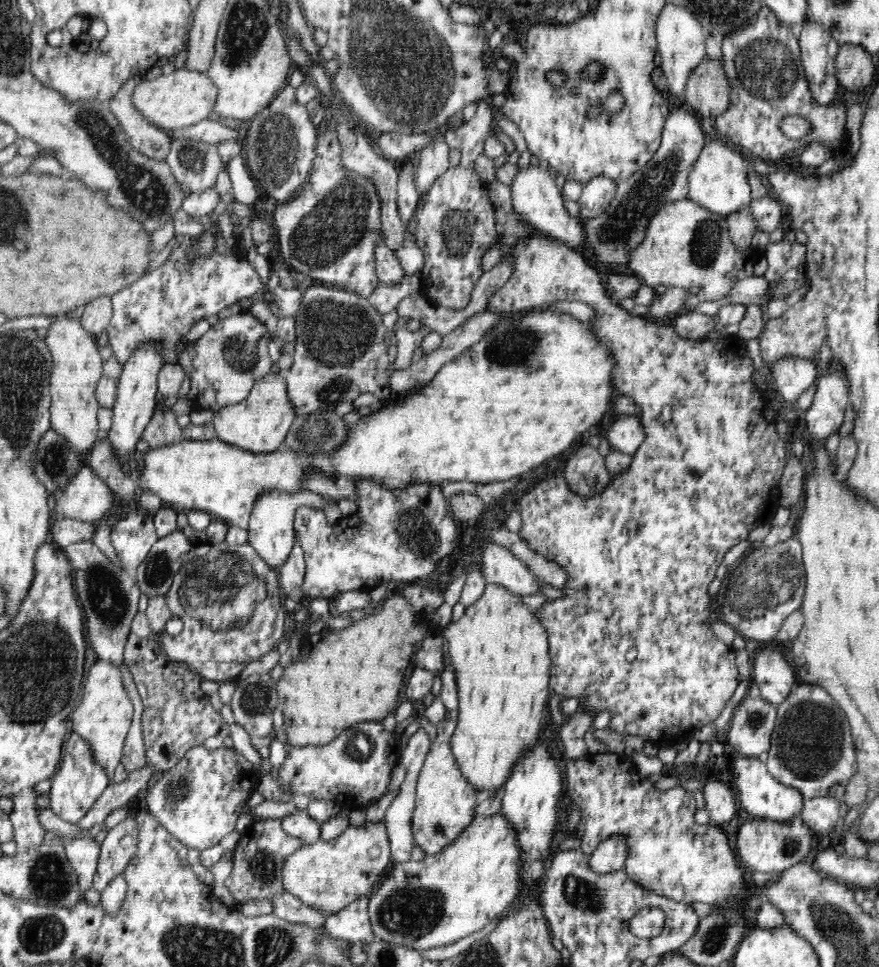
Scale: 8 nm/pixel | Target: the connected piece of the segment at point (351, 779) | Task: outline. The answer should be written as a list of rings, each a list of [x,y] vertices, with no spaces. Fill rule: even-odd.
[[[361,721],[346,728],[332,742],[324,746],[288,746],[286,758],[278,769],[279,788],[284,792],[306,794],[311,800],[331,800],[347,811],[366,808],[368,804],[388,793],[387,785],[392,778],[392,768],[399,763],[402,751],[401,742],[391,731],[385,730],[382,721]]]

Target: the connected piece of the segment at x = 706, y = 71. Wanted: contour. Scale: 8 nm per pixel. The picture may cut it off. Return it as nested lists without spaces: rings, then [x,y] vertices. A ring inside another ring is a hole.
[[[706,56],[691,72],[684,99],[688,109],[697,116],[720,117],[730,105],[730,90],[721,61]]]

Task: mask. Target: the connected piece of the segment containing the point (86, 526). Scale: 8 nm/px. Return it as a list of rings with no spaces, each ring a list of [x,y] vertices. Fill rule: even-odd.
[[[54,517],[51,523],[50,537],[53,543],[63,549],[80,541],[92,541],[95,526],[89,521]]]

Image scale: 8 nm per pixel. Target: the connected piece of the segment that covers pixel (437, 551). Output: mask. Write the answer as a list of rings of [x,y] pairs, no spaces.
[[[356,480],[354,482],[354,489],[358,493],[358,502],[356,502],[357,510],[355,514],[348,515],[340,518],[336,524],[329,524],[328,517],[325,511],[312,507],[298,507],[295,512],[295,531],[297,532],[297,542],[303,550],[303,556],[306,562],[306,575],[303,583],[303,590],[307,598],[326,598],[330,600],[334,596],[340,593],[346,593],[351,591],[368,591],[378,585],[387,585],[389,582],[399,582],[405,584],[417,584],[424,583],[426,579],[432,578],[438,570],[438,564],[450,556],[454,552],[456,546],[456,540],[458,540],[458,528],[459,523],[453,518],[450,510],[448,500],[442,495],[442,486],[437,484],[410,484],[406,488],[386,488],[381,484],[374,484],[367,480]]]

